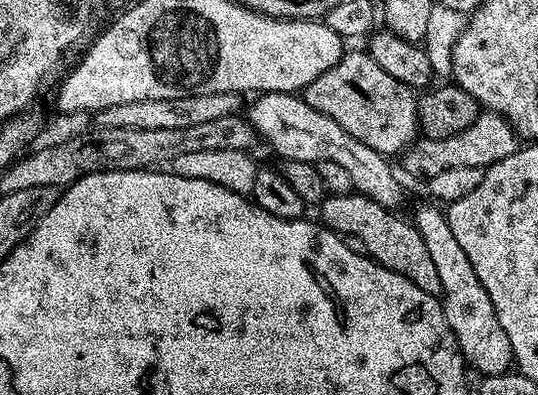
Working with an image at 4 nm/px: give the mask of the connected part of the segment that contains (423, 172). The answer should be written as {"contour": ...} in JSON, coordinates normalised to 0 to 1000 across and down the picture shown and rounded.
{"contour":[[[894,278],[888,296],[859,337],[844,337],[844,347],[814,347],[812,352],[775,349],[773,359],[762,365],[747,387],[751,403],[753,446],[768,443],[781,458],[792,458],[809,448],[812,438],[823,438],[827,428],[861,423],[907,425],[933,397],[948,397],[948,387],[963,380],[963,344],[954,322],[926,286]]]}

